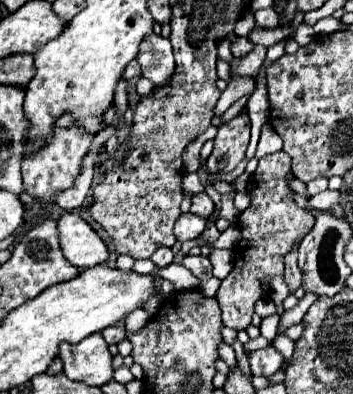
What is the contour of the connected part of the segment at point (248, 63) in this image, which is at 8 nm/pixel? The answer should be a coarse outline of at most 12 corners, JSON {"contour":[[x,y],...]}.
{"contour":[[255,45],[245,57],[231,61],[229,73],[257,77],[265,47]]}

